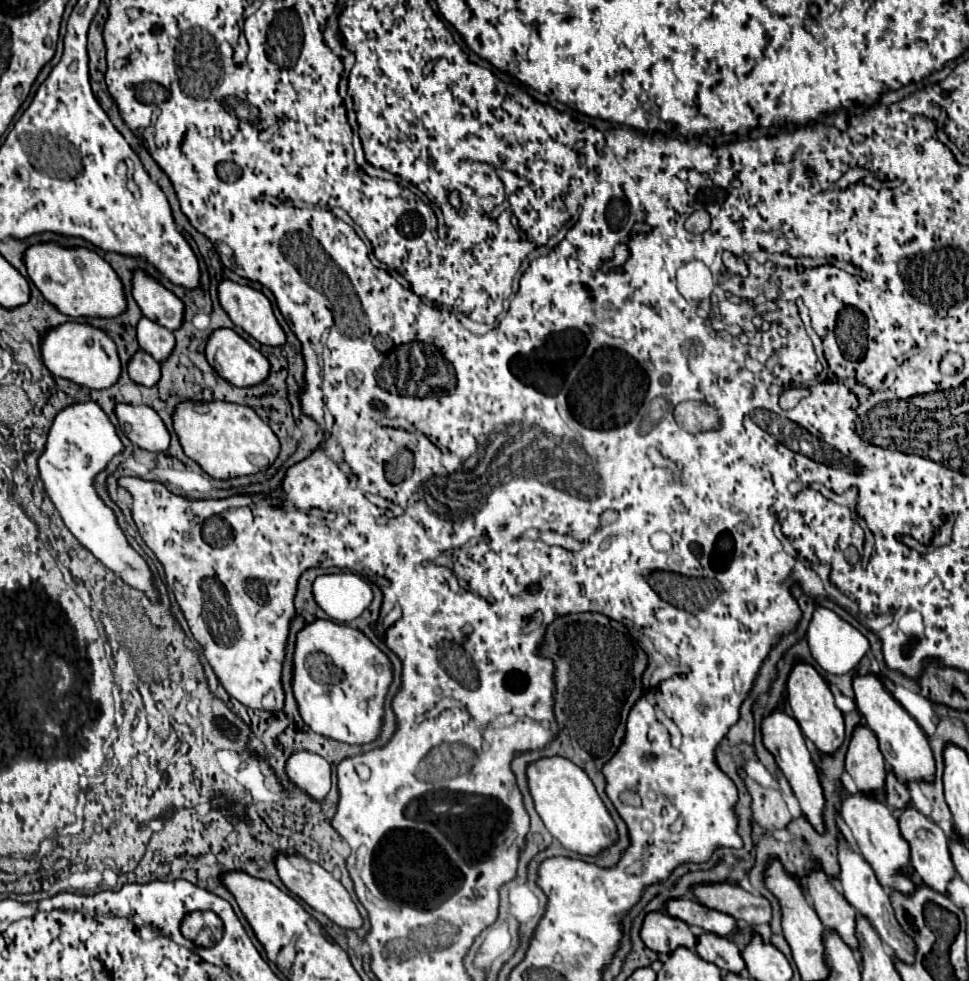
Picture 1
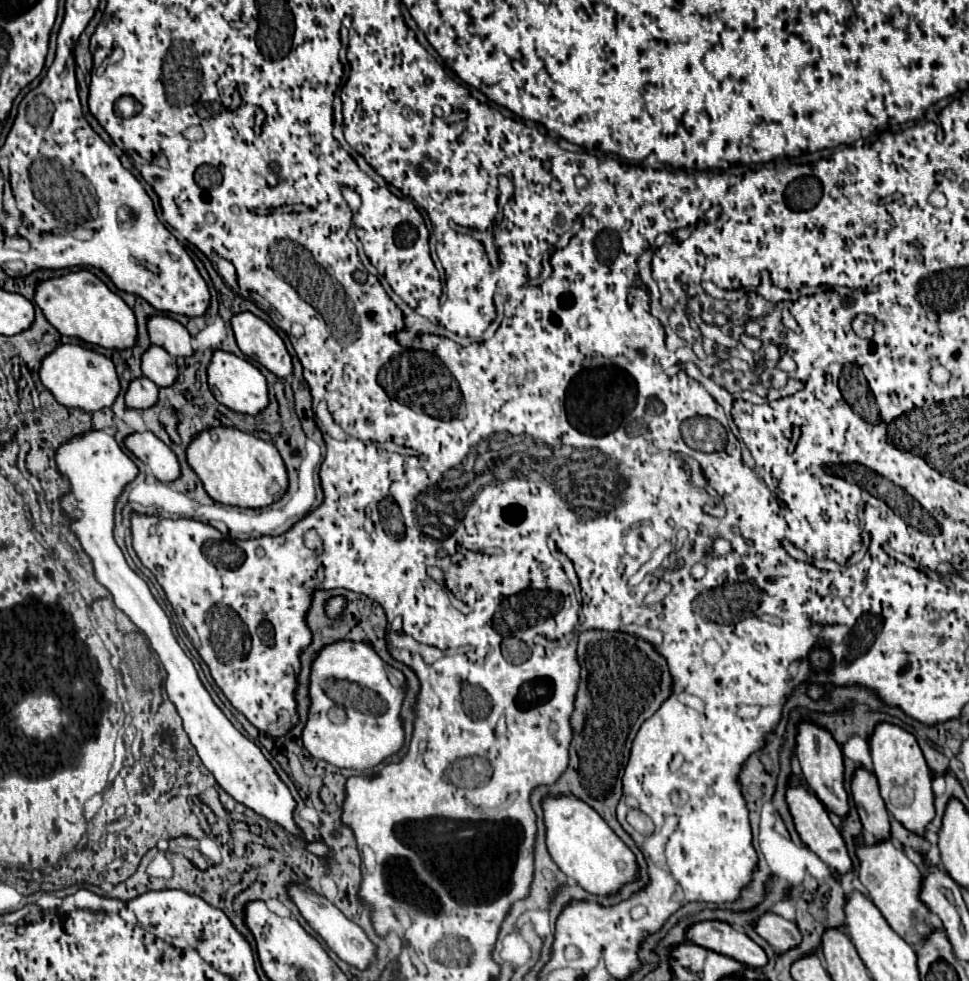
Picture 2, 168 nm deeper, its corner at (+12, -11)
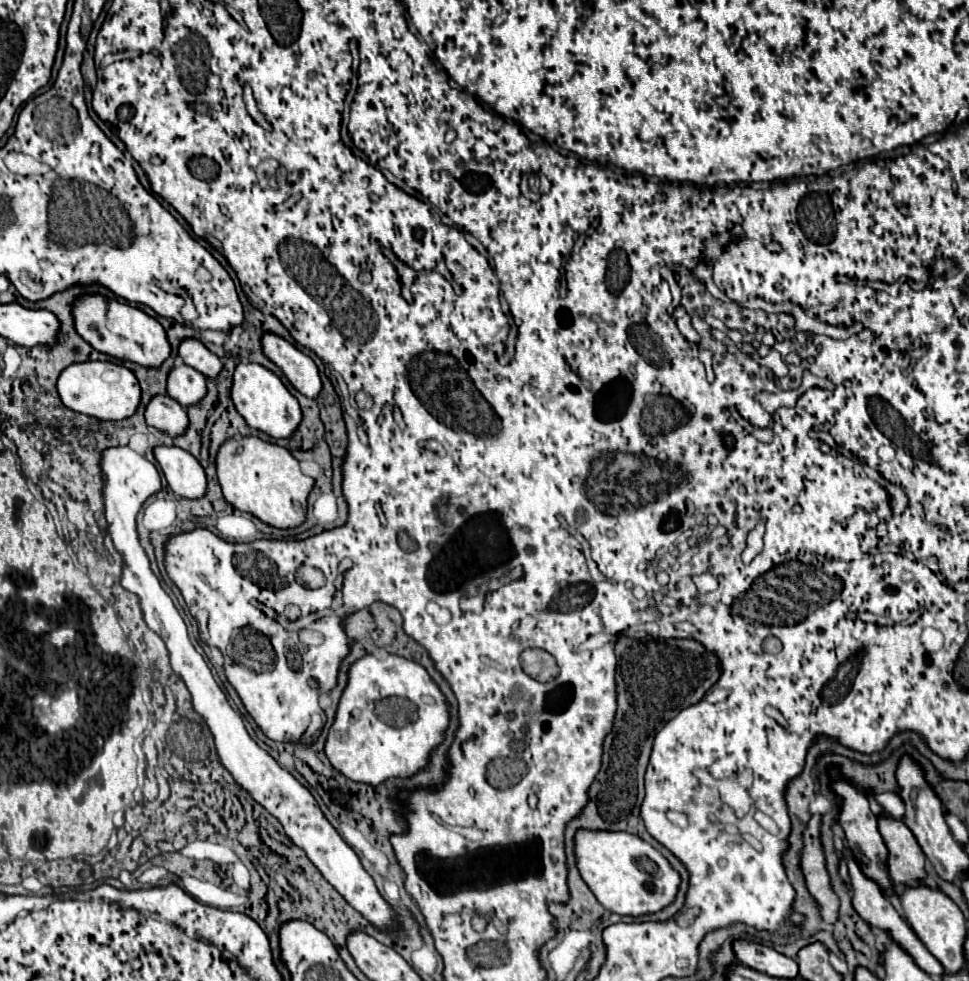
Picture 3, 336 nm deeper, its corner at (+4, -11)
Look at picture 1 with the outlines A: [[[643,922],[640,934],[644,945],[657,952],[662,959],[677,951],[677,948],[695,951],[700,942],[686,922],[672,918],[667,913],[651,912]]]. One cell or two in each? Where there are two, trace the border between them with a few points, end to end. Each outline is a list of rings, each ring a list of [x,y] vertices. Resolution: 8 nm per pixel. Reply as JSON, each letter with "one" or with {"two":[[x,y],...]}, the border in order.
{"A":"one"}

